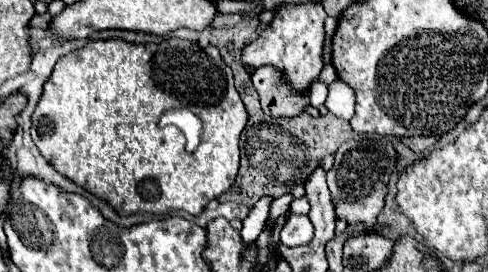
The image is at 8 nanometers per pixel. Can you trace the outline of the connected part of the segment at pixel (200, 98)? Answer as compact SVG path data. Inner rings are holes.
M108 38L108 40L88 40L88 44L64 58L60 58L50 74L50 78L46 80L44 84L44 90L42 90L42 96L40 96L40 102L32 114L32 140L36 144L36 148L40 150L40 154L60 172L64 174L66 178L70 178L72 182L76 182L78 186L86 188L88 184L88 190L92 194L96 194L98 198L102 198L104 202L108 202L120 216L130 216L130 214L136 214L136 212L150 212L150 214L156 214L156 216L168 216L170 212L174 210L186 210L194 216L198 216L204 206L212 200L212 198L218 198L222 192L226 192L234 180L236 180L236 174L238 174L238 164L240 164L240 134L246 126L246 120L248 120L248 114L246 114L246 108L234 88L234 74L230 70L230 66L222 60L218 48L200 48L196 42L190 42L190 40L180 40L180 38L166 38L158 44L130 44L122 38ZM168 108L188 108L192 110L200 120L202 120L202 126L204 126L204 132L202 132L202 140L200 140L200 146L190 154L186 152L184 148L184 140L172 140L170 138L170 130L168 128L160 128L158 126L158 120L162 116L164 110Z

